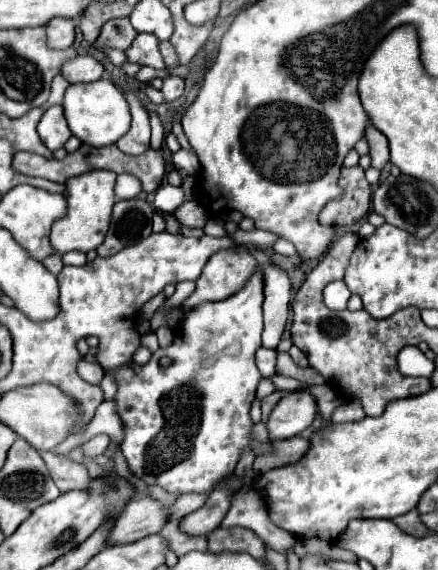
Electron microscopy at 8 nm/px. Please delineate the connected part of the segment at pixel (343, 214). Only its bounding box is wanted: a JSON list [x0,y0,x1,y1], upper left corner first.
[320,167,372,227]

